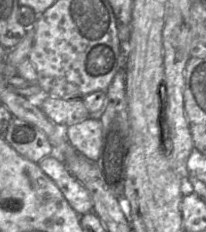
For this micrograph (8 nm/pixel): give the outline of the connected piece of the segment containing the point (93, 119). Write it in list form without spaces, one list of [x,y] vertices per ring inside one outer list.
[[[89,116],[79,123],[67,126],[66,137],[89,161],[97,161],[102,145],[102,127],[97,116]]]

